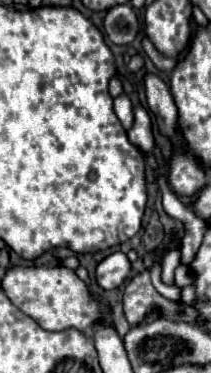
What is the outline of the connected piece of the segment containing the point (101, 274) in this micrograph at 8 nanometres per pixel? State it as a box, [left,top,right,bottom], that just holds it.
[97,252,131,290]

